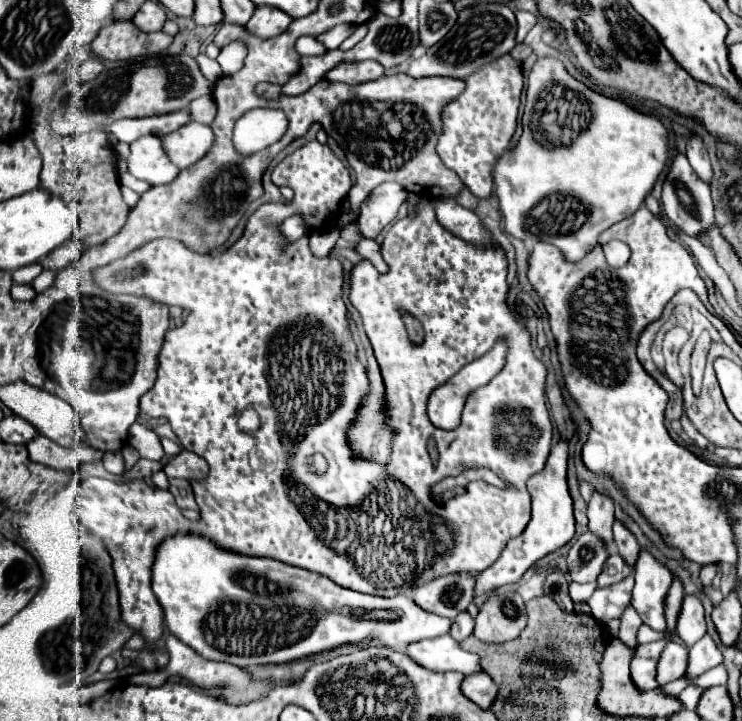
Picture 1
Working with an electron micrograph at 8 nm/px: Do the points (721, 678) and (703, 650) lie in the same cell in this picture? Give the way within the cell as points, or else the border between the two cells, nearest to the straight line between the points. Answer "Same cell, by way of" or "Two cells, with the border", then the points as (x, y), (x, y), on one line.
Two cells, with the border (693, 683), (700, 675), (703, 675), (705, 672), (711, 670), (711, 668), (715, 668), (715, 666), (719, 666), (719, 664), (723, 663)

